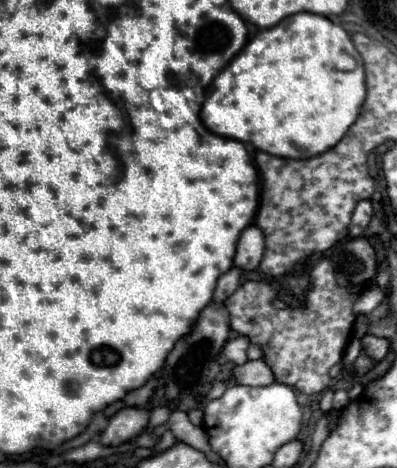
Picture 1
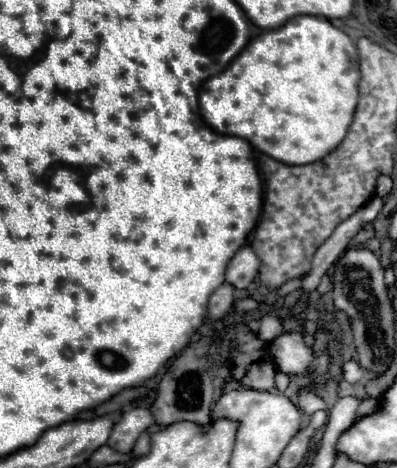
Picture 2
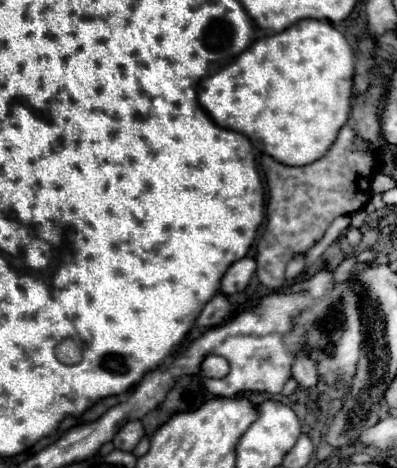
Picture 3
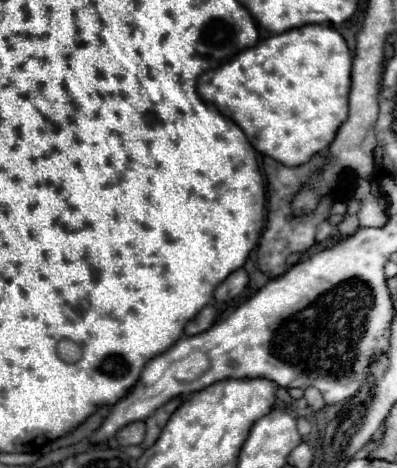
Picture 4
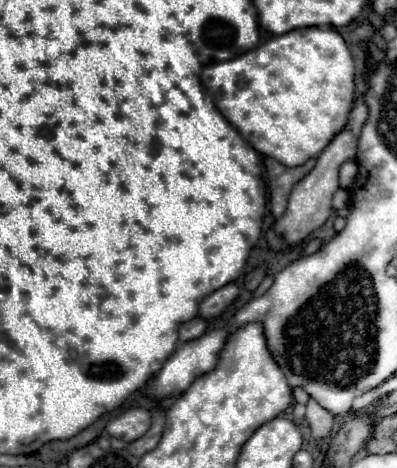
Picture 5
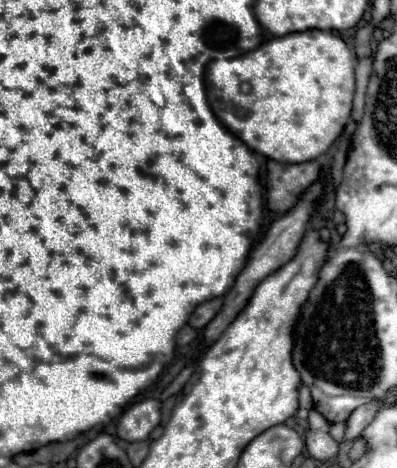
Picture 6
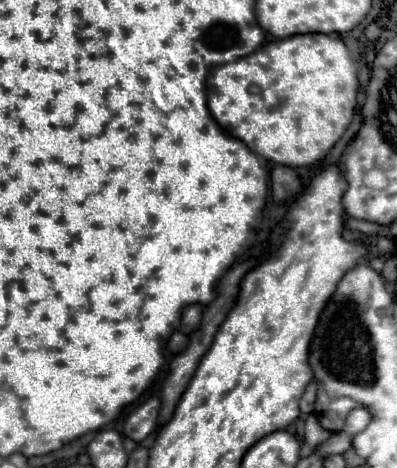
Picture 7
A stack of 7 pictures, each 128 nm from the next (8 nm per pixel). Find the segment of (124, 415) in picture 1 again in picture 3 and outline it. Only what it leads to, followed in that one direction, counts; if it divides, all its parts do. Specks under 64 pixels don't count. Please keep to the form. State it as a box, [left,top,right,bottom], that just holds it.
[112,420,144,452]

